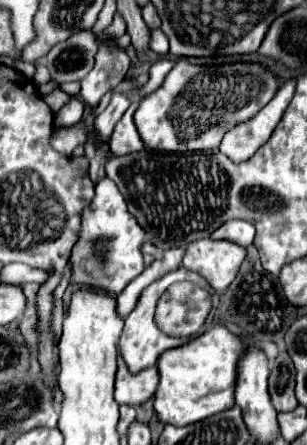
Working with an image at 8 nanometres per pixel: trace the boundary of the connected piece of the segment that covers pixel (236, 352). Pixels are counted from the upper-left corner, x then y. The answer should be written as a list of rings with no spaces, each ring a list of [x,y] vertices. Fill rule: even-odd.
[[[214,326],[202,336],[164,352],[158,360],[160,384],[154,394],[154,410],[160,422],[188,426],[232,408],[238,362],[246,350],[246,338],[232,334],[226,326]]]

